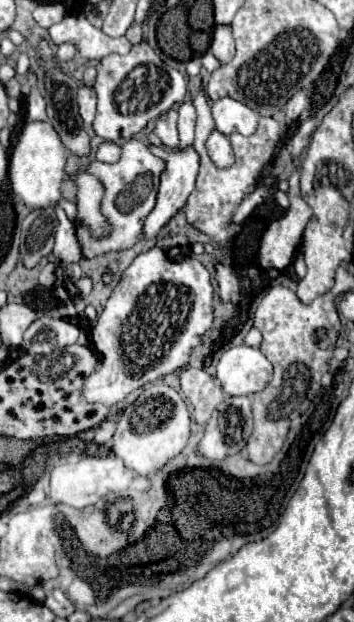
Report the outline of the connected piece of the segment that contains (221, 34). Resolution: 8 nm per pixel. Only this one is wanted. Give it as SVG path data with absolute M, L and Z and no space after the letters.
M215 28L209 52L221 64L227 64L235 56L235 44L233 44L233 36L231 36L231 28Z

